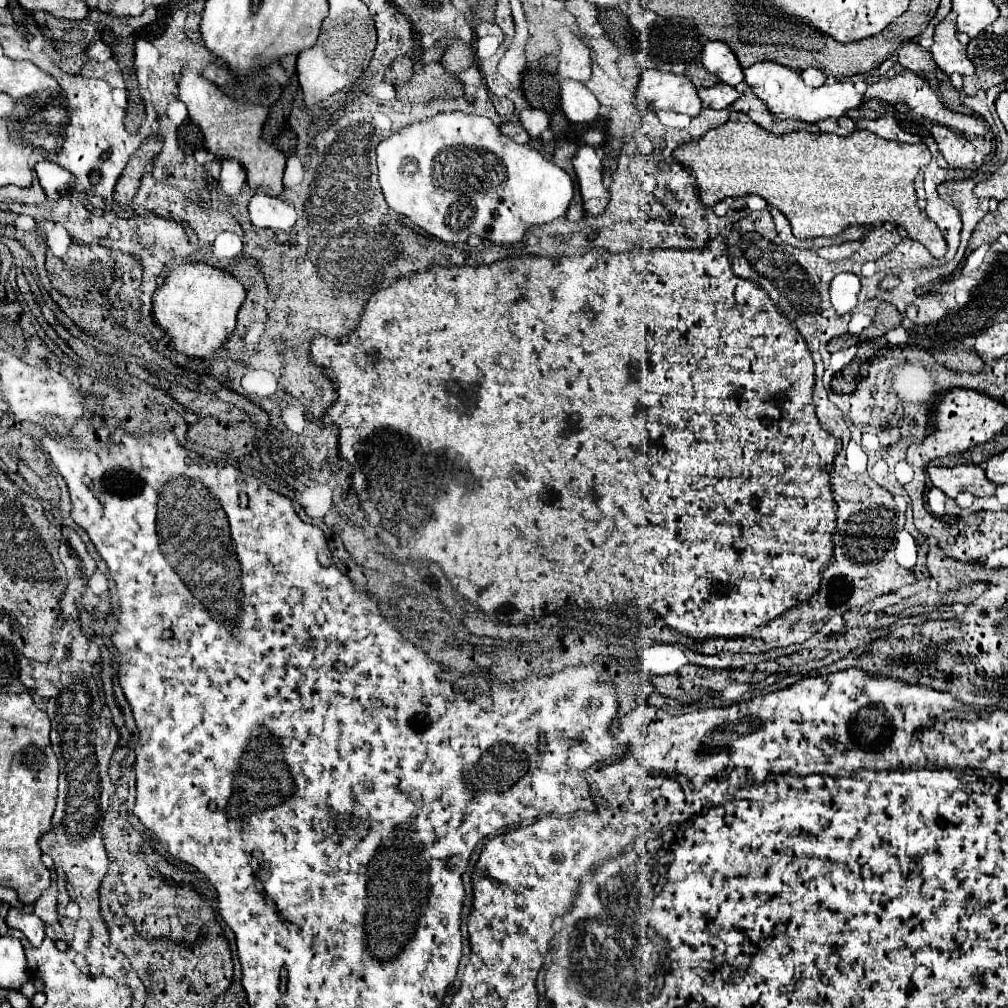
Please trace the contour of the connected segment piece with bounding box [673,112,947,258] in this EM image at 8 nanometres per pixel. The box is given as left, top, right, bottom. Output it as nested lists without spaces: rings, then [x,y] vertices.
[[[733,112],[725,124],[711,128],[695,142],[687,142],[679,146],[673,152],[673,158],[695,172],[697,188],[701,190],[701,202],[705,206],[713,206],[725,198],[757,194],[789,218],[795,238],[837,236],[849,224],[865,226],[865,224],[895,222],[897,226],[903,226],[913,240],[927,246],[935,258],[943,258],[947,252],[947,244],[941,230],[927,216],[923,216],[923,210],[917,206],[917,192],[913,188],[913,180],[919,168],[927,166],[931,160],[931,152],[925,144],[905,144],[905,142],[885,140],[869,130],[859,130],[859,128],[849,136],[805,132],[805,130],[793,130],[783,136],[775,136],[773,132],[755,124],[749,116],[741,112]]]

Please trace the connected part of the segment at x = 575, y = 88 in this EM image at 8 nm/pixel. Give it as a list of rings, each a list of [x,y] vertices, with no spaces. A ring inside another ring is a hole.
[[[561,80],[561,108],[571,122],[593,122],[599,114],[599,100],[577,80]]]

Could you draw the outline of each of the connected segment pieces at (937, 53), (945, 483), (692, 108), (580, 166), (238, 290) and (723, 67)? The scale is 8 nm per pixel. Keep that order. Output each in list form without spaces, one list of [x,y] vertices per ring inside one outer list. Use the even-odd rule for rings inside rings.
[[[943,20],[935,26],[935,36],[933,36],[933,46],[931,46],[931,56],[937,62],[937,66],[945,74],[973,74],[975,68],[971,60],[967,58],[965,46],[957,40],[957,28],[953,20]]]
[[[959,464],[953,468],[929,466],[927,468],[933,486],[943,490],[949,498],[955,498],[959,492],[971,492],[975,496],[993,496],[997,484],[987,480],[985,470],[977,464]]]
[[[643,70],[637,96],[649,100],[655,110],[683,112],[689,116],[699,116],[701,100],[697,88],[687,76],[679,76],[663,70]]]
[[[581,146],[573,158],[579,190],[583,196],[583,208],[587,214],[601,214],[609,204],[609,190],[603,184],[603,166],[595,148]]]
[[[185,262],[175,266],[163,286],[155,290],[153,318],[161,328],[165,328],[175,350],[193,358],[203,358],[205,354],[221,348],[233,332],[237,312],[245,298],[247,292],[233,274],[205,262]]]
[[[707,42],[703,48],[703,66],[719,80],[731,86],[743,84],[743,66],[725,42]]]

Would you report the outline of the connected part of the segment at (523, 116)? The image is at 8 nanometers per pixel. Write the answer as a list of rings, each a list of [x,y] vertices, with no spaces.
[[[525,108],[525,110],[521,110],[519,120],[525,126],[525,130],[529,132],[529,136],[533,136],[533,138],[541,136],[541,132],[549,126],[547,114],[543,110],[539,110],[539,108]]]

